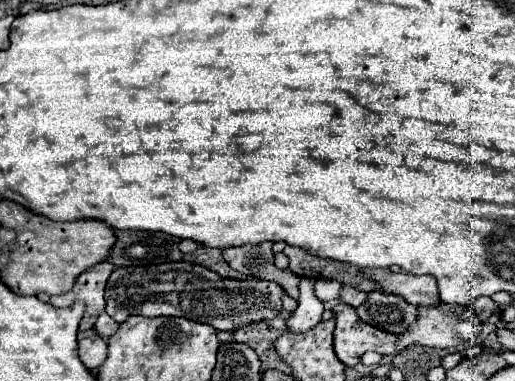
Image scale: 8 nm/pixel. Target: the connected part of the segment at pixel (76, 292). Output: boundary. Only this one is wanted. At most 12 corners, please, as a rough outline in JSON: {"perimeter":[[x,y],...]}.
{"perimeter":[[100,262],[82,272],[68,294],[52,296],[58,308],[84,302],[80,330],[94,328],[106,310],[104,288],[114,266]]}

